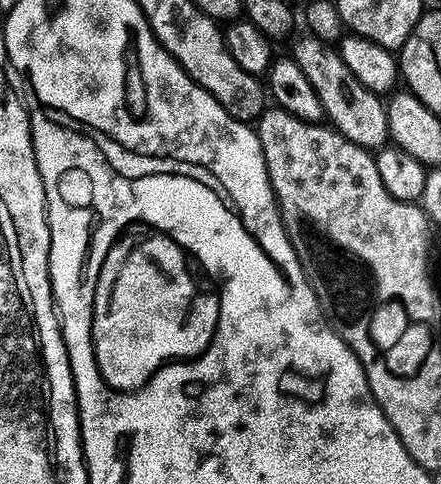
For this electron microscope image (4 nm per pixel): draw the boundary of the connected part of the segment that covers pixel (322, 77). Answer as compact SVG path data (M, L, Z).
M304 35L293 45L291 58L299 65L303 74L310 80L324 109L324 116L351 143L370 151L376 151L389 141L386 102L378 94L371 92L343 63L340 52L330 42L321 41L312 35Z

